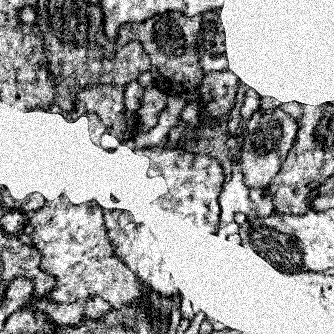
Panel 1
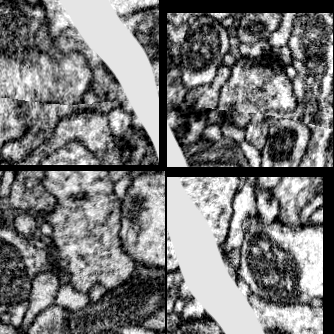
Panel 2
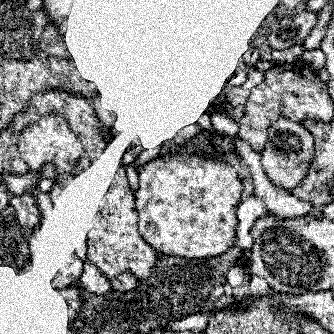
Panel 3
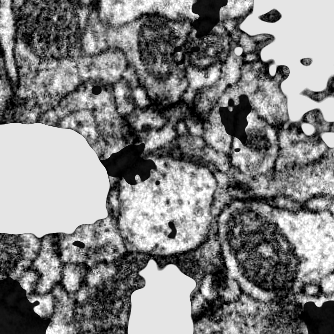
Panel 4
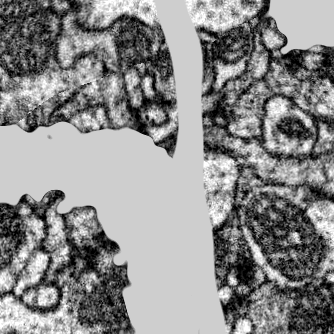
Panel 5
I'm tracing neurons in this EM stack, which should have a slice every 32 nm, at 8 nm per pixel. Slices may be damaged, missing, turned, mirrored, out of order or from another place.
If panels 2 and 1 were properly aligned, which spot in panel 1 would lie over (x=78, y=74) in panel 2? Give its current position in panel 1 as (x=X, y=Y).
(x=132, y=56)

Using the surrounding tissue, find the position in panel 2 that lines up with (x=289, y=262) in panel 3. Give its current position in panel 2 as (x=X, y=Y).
(x=269, y=269)

